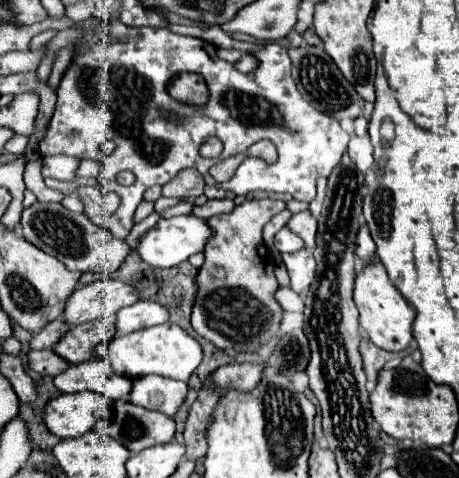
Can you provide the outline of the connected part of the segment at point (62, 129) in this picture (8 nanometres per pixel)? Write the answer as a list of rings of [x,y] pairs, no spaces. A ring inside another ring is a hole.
[[[88,18],[88,22],[82,22],[84,50],[72,60],[72,64],[68,66],[68,70],[62,76],[62,82],[58,86],[56,112],[48,126],[48,134],[44,134],[44,138],[40,140],[40,152],[42,154],[68,154],[68,156],[76,156],[80,160],[88,158],[88,160],[96,160],[96,162],[104,164],[108,156],[104,156],[100,148],[104,146],[106,140],[114,142],[116,148],[110,154],[110,156],[114,156],[114,192],[120,194],[122,202],[120,202],[120,208],[106,220],[106,228],[112,232],[112,236],[126,238],[134,226],[134,210],[142,202],[144,192],[154,184],[166,184],[184,168],[196,168],[204,176],[206,184],[222,186],[224,190],[232,190],[234,194],[270,190],[270,192],[288,192],[288,194],[292,194],[294,200],[300,200],[300,202],[312,202],[316,196],[316,178],[320,178],[320,176],[328,178],[330,172],[334,170],[334,166],[342,160],[350,134],[340,128],[338,120],[318,112],[300,96],[300,92],[290,76],[290,58],[288,58],[288,50],[284,46],[280,46],[276,42],[266,42],[262,46],[262,50],[254,55],[258,59],[258,68],[250,74],[240,74],[234,70],[232,64],[218,58],[214,44],[210,50],[210,44],[206,40],[192,38],[192,36],[180,36],[180,34],[170,32],[168,28],[128,28],[126,24],[116,20],[116,22],[112,22],[110,34],[120,38],[122,42],[116,42],[110,46],[98,46],[98,42],[104,38],[98,34],[100,24],[104,24],[104,22],[98,22],[96,18]],[[180,72],[196,72],[206,78],[206,86],[210,92],[206,104],[202,104],[202,106],[182,104],[168,94],[170,80]],[[164,112],[178,116],[178,120],[166,120],[162,116]],[[210,136],[220,138],[220,142],[224,144],[222,154],[212,160],[202,158],[198,154],[200,144]],[[262,138],[276,144],[278,156],[280,156],[276,164],[266,164],[260,158],[248,158],[248,160],[242,160],[236,174],[228,182],[218,184],[210,176],[208,170],[214,164],[218,164],[234,154],[244,152],[248,146],[252,146],[254,142],[258,142]],[[120,170],[130,170],[130,172],[144,170],[144,172],[134,172],[136,182],[132,186],[124,188],[124,186],[116,184],[116,174]]]

